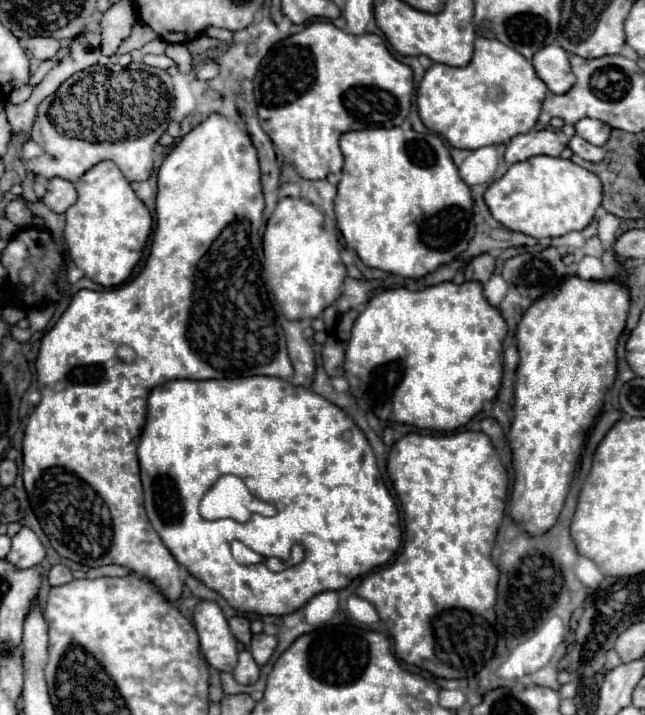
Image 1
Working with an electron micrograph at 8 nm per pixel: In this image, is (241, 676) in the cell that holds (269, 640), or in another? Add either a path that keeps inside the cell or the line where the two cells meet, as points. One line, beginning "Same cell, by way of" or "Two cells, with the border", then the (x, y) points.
Two cells, with the border (247, 649), (251, 652), (252, 658), (255, 659), (255, 663), (257, 663), (257, 665), (260, 666)

